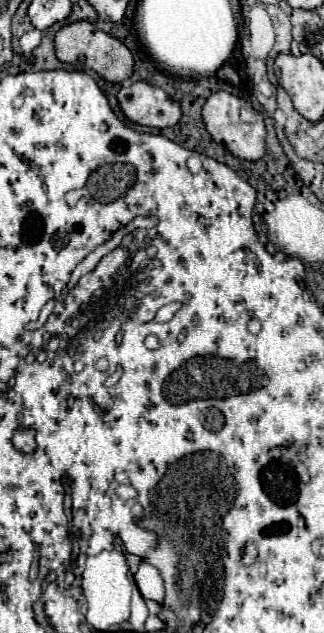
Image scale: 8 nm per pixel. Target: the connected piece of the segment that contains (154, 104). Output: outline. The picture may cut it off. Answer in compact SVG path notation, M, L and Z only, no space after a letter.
M138 81L132 87L122 87L118 91L118 103L124 115L144 127L174 127L180 117L180 105L164 89Z

